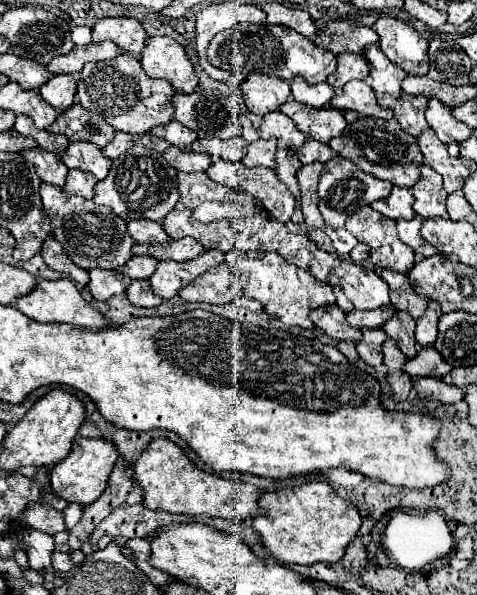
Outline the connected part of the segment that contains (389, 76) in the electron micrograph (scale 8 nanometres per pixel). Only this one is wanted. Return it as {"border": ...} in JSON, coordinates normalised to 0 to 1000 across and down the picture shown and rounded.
{"border":[[[782,74],[765,84],[765,97],[778,111],[778,148],[790,158],[820,158],[824,165],[841,161],[841,134],[853,128],[832,108],[820,108],[803,84]]]}

